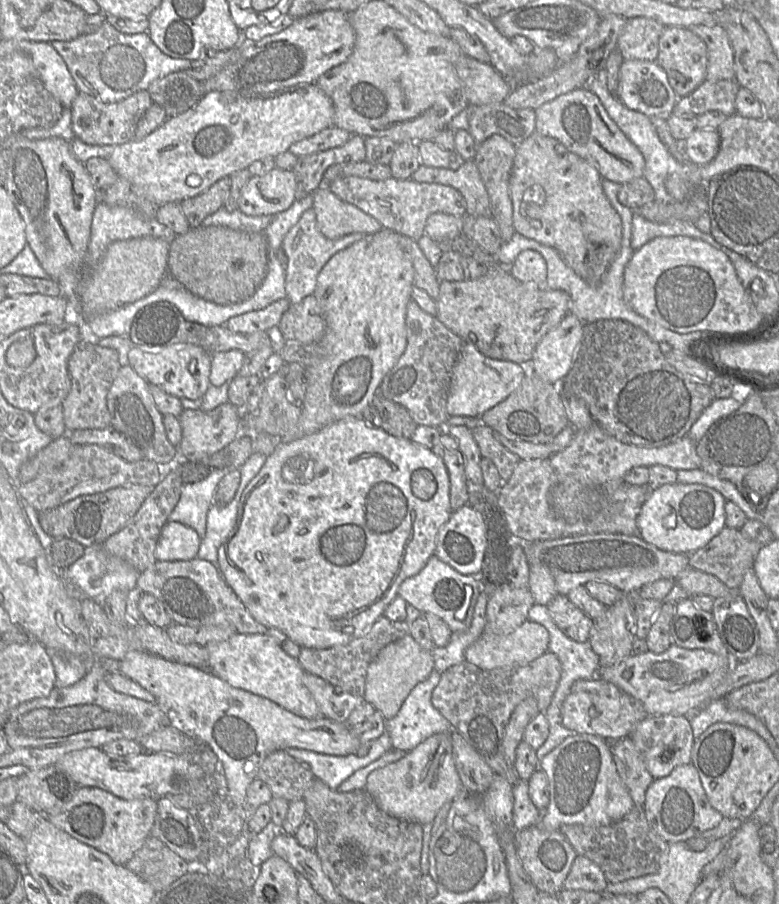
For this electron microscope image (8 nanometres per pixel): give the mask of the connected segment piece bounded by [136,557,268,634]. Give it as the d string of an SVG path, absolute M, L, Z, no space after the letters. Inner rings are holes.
M193 558L191 560L159 561L140 573L137 586L158 599L173 622L200 627L230 623L236 633L265 634L267 627L257 622L245 605L225 582L218 567L213 563Z

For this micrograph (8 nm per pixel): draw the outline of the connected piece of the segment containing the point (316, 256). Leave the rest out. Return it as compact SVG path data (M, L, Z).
M313 208L306 210L299 221L290 228L282 241L282 249L287 258L285 267L285 291L290 304L297 304L308 295L312 295L317 286L317 277L323 266L337 252L361 240L365 235L353 233L337 240L326 238L318 229Z

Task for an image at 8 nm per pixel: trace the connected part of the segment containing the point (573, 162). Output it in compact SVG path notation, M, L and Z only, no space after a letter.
M536 131L516 146L509 179L515 231L556 249L592 285L601 281L622 242L622 221L603 191L602 179L593 163Z

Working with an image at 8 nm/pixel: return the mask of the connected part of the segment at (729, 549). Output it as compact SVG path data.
M724 527L708 544L688 554L689 567L711 574L733 590L738 590L745 573L753 568L754 560L763 546L746 538L740 529Z

